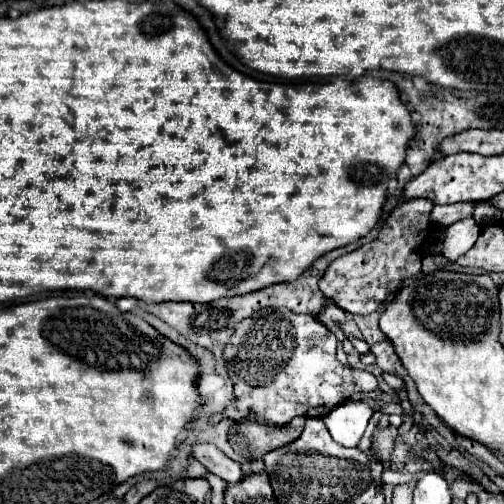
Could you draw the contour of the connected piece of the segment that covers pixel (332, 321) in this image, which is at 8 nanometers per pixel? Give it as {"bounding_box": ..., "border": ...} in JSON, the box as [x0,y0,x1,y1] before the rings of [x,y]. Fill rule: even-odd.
{"bounding_box":[316,301,346,327],"border":[[[328,301],[328,303],[322,307],[322,311],[320,311],[320,315],[318,315],[316,319],[318,319],[320,323],[324,323],[326,327],[334,327],[334,325],[344,323],[346,313],[344,313],[340,307],[336,307],[332,301]]]}

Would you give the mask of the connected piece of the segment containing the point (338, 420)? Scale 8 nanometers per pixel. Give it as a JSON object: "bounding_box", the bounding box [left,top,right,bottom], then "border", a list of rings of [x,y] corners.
{"bounding_box":[322,401,374,447],"border":[[[344,401],[322,417],[332,439],[346,447],[356,447],[374,409],[364,401]]]}

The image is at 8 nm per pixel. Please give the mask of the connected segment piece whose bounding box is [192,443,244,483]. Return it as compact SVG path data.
M196 443L192 445L192 457L198 459L210 473L218 475L226 483L238 483L244 473L236 461L226 457L216 445L212 443Z

